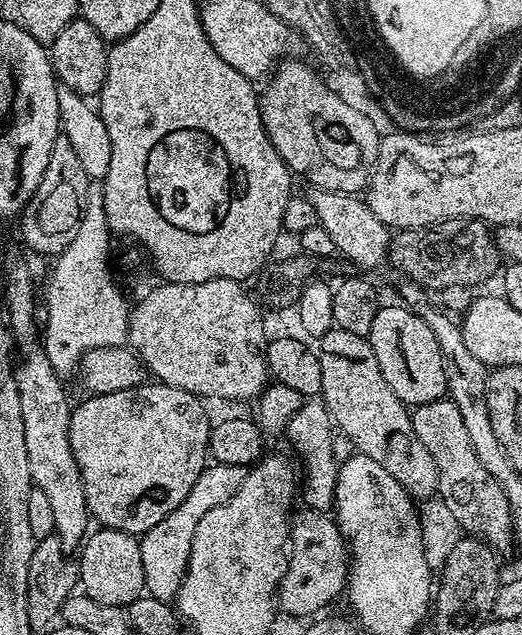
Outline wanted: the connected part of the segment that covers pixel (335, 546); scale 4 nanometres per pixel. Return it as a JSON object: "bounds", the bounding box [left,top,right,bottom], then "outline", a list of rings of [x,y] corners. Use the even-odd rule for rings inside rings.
{"bounds":[278,510,350,618],"outline":[[[311,510],[301,511],[297,511],[290,520],[288,573],[280,579],[278,608],[289,617],[308,618],[311,612],[326,607],[331,600],[339,596],[341,599],[348,587],[350,549],[331,515]]]}

